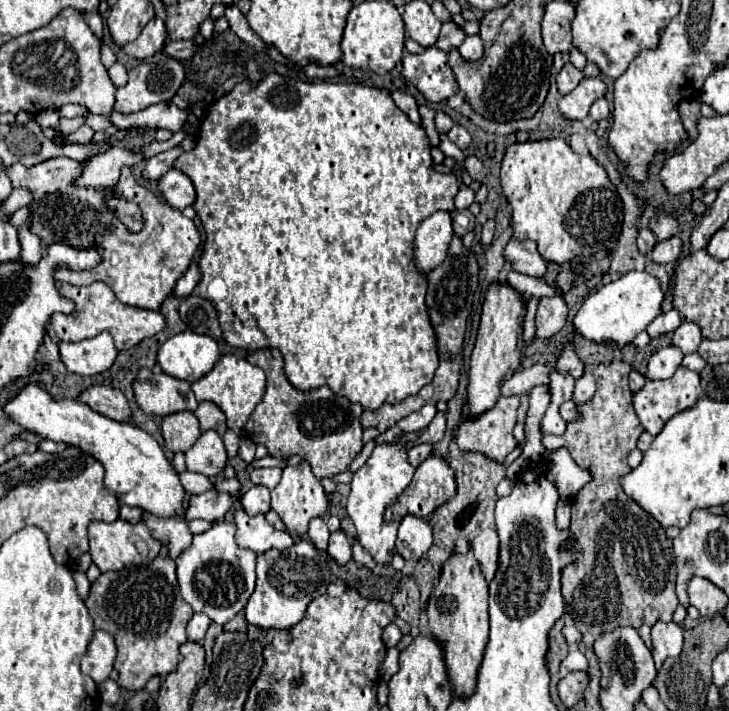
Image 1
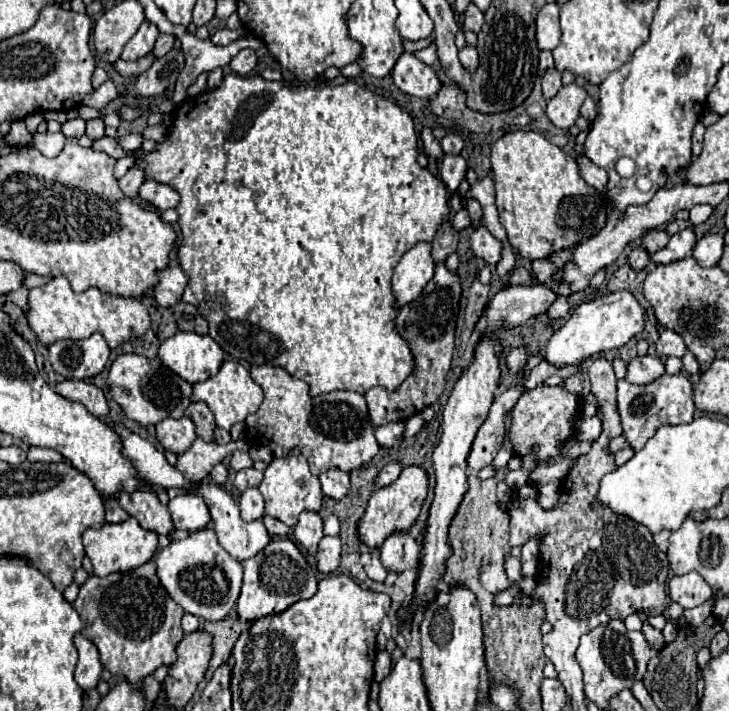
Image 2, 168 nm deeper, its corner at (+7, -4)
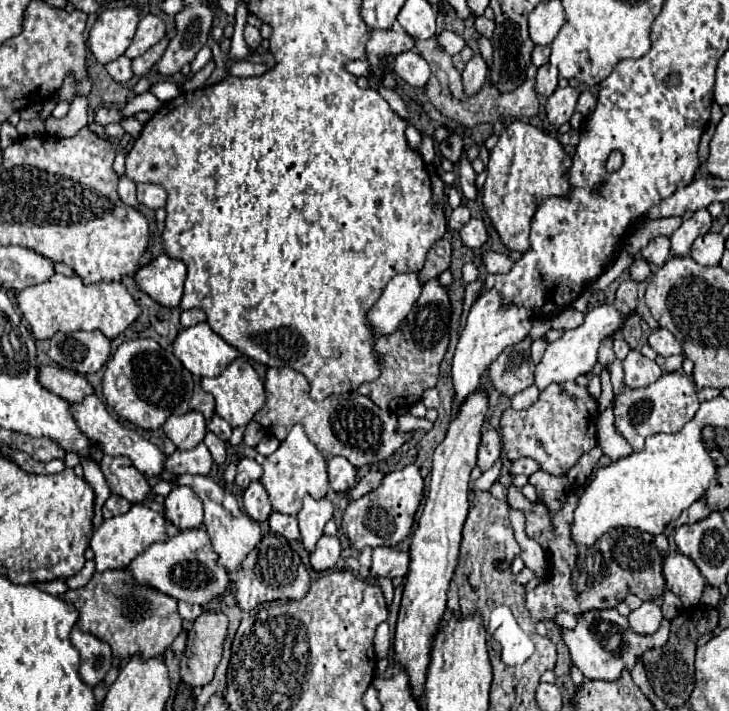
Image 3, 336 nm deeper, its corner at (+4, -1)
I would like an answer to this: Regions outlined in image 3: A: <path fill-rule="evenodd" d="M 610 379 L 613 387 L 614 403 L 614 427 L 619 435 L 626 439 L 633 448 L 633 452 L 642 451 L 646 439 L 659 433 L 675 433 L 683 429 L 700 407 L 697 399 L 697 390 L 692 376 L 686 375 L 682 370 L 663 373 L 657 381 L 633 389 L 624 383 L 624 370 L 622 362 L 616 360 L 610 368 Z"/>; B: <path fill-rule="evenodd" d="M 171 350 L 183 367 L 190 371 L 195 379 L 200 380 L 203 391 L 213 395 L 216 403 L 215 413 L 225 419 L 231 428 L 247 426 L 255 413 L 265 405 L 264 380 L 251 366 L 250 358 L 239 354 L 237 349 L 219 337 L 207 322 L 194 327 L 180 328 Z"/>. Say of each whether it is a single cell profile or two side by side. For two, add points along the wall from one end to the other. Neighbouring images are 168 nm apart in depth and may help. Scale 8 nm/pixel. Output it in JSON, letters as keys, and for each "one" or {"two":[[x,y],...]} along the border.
{"A":"one","B":{"two":[[240,355],[215,376],[201,377],[199,379]]}}

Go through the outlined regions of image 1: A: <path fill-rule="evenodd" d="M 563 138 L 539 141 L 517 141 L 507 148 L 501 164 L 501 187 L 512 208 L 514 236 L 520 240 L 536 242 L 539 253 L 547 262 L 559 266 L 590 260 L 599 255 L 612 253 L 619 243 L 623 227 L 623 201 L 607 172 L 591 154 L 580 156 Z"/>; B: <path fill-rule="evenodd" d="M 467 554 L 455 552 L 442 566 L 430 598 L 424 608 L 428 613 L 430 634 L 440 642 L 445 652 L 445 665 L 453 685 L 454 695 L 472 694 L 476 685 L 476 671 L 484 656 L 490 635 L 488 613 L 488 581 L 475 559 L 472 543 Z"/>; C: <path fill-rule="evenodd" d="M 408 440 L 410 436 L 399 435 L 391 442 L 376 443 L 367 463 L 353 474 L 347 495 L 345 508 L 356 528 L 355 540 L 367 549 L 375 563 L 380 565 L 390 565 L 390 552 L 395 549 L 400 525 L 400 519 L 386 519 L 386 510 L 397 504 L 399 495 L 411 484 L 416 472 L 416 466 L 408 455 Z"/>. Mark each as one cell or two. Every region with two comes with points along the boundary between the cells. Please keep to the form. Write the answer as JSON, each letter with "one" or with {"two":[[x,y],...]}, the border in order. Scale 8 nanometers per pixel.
{"A":"one","B":"one","C":"one"}

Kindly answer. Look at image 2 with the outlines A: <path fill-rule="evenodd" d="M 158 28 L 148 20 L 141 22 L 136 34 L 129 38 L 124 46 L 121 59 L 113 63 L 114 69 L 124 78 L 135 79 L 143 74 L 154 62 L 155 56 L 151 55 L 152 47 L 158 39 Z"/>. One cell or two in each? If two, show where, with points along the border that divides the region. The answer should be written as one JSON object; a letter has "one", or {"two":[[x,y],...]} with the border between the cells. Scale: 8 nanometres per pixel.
{"A":{"two":[[150,53],[137,59],[121,59]]}}

